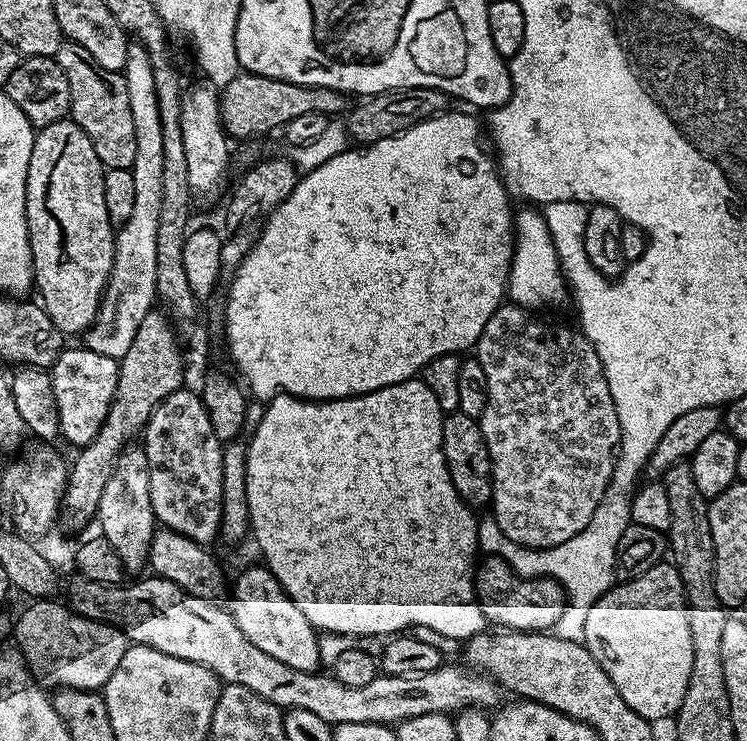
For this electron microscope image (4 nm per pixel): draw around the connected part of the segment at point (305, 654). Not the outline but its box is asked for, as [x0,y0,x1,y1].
[230,566,322,672]

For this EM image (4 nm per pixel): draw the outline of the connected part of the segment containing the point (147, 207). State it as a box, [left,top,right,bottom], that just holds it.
[83,43,162,361]

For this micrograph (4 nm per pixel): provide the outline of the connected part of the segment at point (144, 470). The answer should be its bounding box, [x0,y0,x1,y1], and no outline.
[98,446,158,573]

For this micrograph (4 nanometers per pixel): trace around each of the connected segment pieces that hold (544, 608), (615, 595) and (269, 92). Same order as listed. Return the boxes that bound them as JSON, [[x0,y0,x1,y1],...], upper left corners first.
[[474,555,566,632],[582,562,694,722],[220,70,349,142]]

